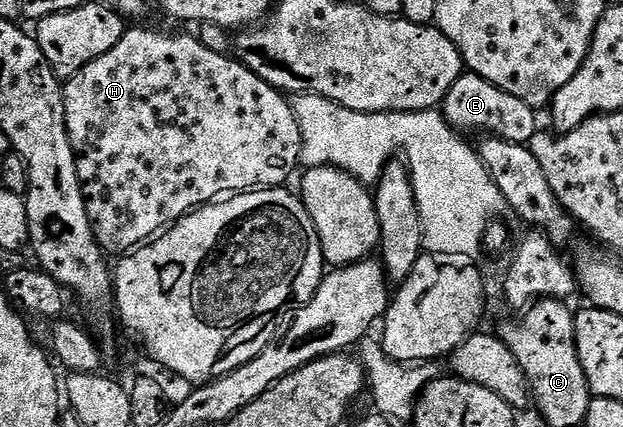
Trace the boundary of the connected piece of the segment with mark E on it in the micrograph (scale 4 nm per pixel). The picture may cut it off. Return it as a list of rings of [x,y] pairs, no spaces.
[[[465,72],[452,85],[450,92],[442,103],[444,119],[457,131],[484,130],[485,135],[501,138],[507,142],[531,143],[532,137],[538,132],[536,126],[537,111],[530,109],[518,96],[510,96],[510,92],[502,92],[490,80],[482,80],[482,76]]]

